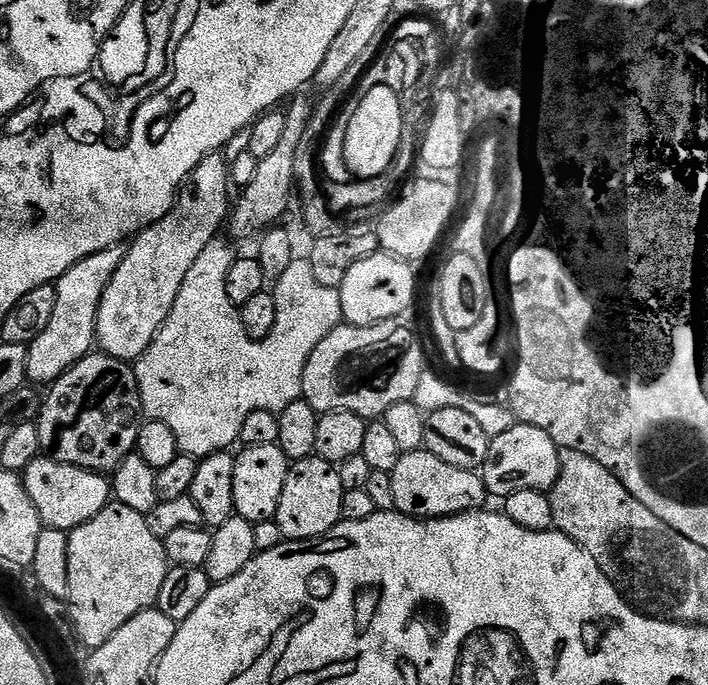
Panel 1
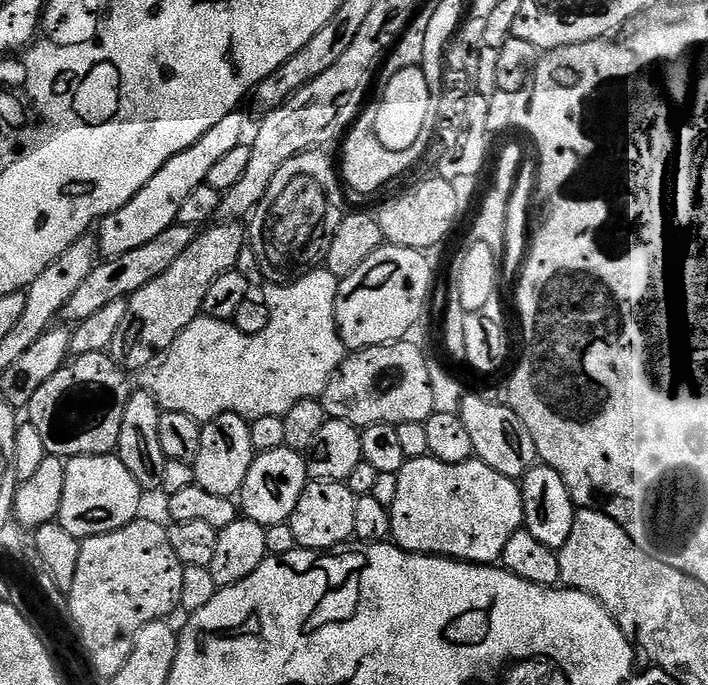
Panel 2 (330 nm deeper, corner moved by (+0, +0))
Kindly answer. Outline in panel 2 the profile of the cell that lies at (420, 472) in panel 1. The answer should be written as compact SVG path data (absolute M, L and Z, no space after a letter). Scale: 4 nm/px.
M423 456L407 460L402 470L396 473L398 494L394 494L391 539L403 552L417 552L423 556L446 556L450 560L463 560L466 564L495 565L500 560L506 542L524 528L524 503L520 484L490 470L475 458L466 462L451 464L436 460L433 456Z

